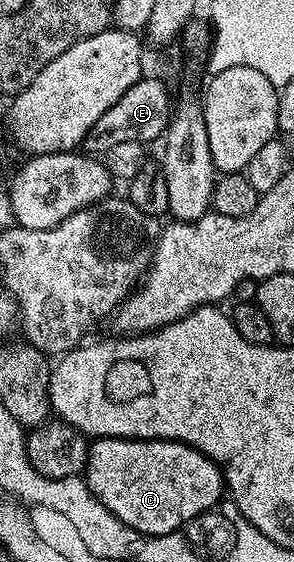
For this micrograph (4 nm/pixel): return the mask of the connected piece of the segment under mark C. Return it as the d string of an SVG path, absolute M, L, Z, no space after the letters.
M96 438L87 449L87 466L85 468L85 478L87 487L93 493L93 497L97 501L101 501L101 505L105 505L105 509L109 509L109 513L113 513L113 517L117 517L125 525L129 525L135 531L141 532L143 535L174 535L180 529L183 529L187 522L197 517L199 514L210 512L215 502L225 495L225 480L223 472L219 469L219 464L213 462L209 457L202 455L197 449L193 449L184 443L173 443L169 439L105 439Z

